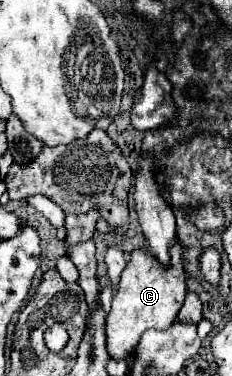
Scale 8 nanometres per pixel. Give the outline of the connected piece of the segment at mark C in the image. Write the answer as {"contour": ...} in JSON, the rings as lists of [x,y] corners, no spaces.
{"contour":[[[176,239],[170,245],[168,265],[158,263],[146,247],[136,249],[130,255],[126,269],[122,271],[118,291],[112,299],[112,311],[106,317],[106,347],[110,357],[126,359],[146,329],[168,329],[168,325],[176,321],[176,315],[186,297],[186,271],[182,253],[184,245]]]}

